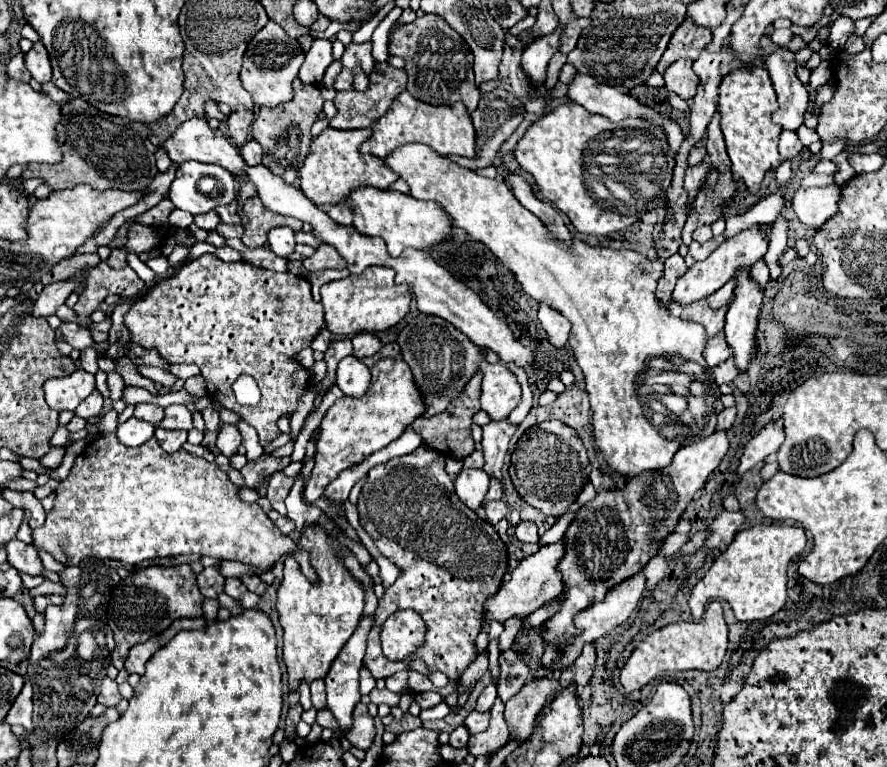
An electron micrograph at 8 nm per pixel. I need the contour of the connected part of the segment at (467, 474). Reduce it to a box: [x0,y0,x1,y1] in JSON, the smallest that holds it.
[455,469,489,511]

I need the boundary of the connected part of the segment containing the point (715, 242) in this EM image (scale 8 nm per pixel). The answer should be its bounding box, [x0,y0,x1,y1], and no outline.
[689,235,725,261]

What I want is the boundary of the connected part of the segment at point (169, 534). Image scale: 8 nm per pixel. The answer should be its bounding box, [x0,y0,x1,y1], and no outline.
[31,433,297,571]

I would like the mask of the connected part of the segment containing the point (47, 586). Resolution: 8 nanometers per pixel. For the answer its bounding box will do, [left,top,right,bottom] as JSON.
[35,579,65,595]

